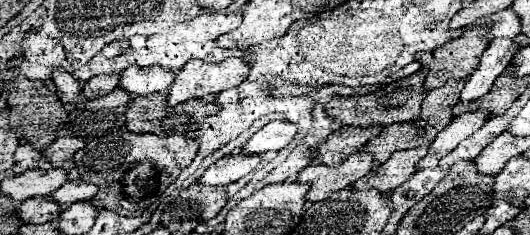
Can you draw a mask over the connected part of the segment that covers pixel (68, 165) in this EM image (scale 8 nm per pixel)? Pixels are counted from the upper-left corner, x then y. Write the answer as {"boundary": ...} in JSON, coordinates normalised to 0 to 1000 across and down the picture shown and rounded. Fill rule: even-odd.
{"boundary":[[[113,583],[106,609],[83,634],[83,660],[98,694],[98,711],[117,711],[125,728],[140,719],[140,651],[158,634],[158,600],[151,583]]]}

